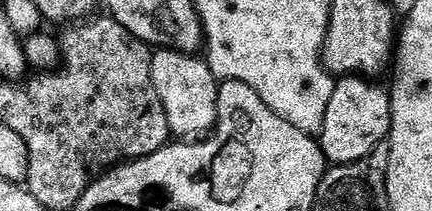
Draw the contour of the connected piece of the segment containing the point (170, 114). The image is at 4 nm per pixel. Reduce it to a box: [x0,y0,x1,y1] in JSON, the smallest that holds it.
[151,48,220,140]

